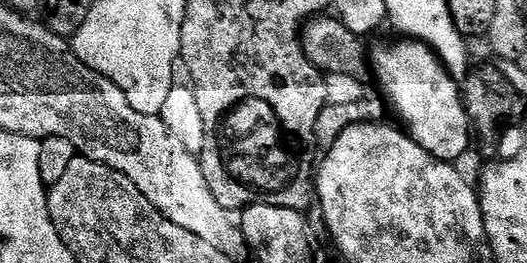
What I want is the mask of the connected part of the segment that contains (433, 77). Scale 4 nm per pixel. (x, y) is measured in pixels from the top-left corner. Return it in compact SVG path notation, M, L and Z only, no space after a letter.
M414 39L399 40L403 41L377 46L375 53L373 49L373 77L375 73L383 88L382 96L394 112L395 109L399 112L406 132L422 149L429 151L429 155L438 161L459 163L471 141L473 145L473 126L463 105L460 82L447 72L439 56L429 46Z

